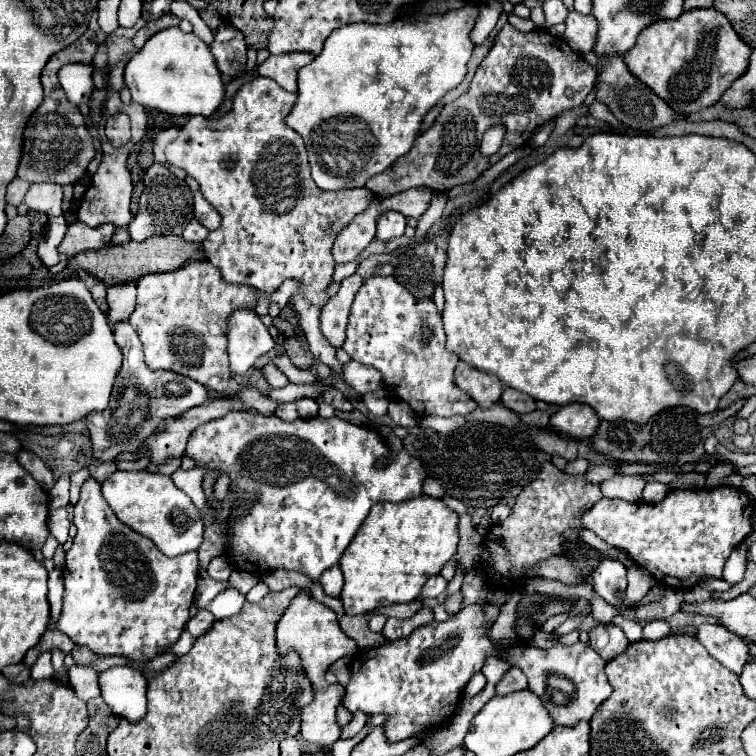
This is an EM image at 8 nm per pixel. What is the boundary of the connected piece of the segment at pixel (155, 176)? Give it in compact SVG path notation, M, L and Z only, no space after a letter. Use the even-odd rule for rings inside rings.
M152 164L146 170L144 176L144 192L140 196L140 208L134 216L134 220L128 224L128 232L132 236L132 240L142 242L148 236L156 236L156 234L182 234L184 226L194 218L194 194L188 188L188 184L180 178L176 178L168 166L164 164Z

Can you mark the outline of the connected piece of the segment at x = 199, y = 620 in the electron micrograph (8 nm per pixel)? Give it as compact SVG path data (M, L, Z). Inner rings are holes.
M198 610L198 612L188 620L186 630L188 630L194 638L198 638L200 634L204 634L204 632L212 626L214 620L216 620L216 618L214 618L208 610Z

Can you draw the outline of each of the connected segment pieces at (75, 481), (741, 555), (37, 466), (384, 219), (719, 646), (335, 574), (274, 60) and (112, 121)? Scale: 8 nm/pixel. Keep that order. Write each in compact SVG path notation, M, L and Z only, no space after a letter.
M80 470L71 475L70 481L70 502L75 505L80 497L80 489L82 484L90 477L90 473L86 470Z
M740 544L728 558L726 562L726 568L724 568L724 580L730 584L730 586L736 586L742 576L744 576L744 570L746 570L746 544Z
M20 450L18 454L16 454L16 458L18 458L18 462L42 484L42 488L52 488L54 486L54 476L52 476L52 472L46 468L46 464L34 454L34 452L28 452L28 450Z
M388 210L388 212L380 214L380 218L378 218L376 240L388 242L388 240L400 238L400 236L404 236L404 228L406 228L406 218L400 212Z
M700 624L696 630L696 638L712 658L716 658L724 668L734 674L740 674L750 658L744 640L738 638L734 632L728 632L720 624Z
M334 566L334 568L330 568L330 572L324 572L324 574L320 576L320 584L322 584L322 588L324 588L324 592L326 592L328 596L340 596L342 586L344 586L340 568Z
M292 52L270 56L264 64L258 66L258 74L276 80L284 90L296 92L298 90L298 70L310 64L316 56L312 52Z
M116 114L106 122L106 136L118 148L130 142L130 118L126 114Z

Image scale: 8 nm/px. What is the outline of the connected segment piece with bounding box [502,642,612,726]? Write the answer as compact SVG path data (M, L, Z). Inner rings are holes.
M574 644L574 646L554 646L550 650L540 650L532 646L516 646L512 652L508 652L502 658L508 664L518 666L526 678L528 678L528 690L534 692L546 710L550 712L552 720L560 726L574 726L580 720L590 720L596 708L610 696L612 686L608 684L608 678L604 674L606 662L586 644ZM550 676L560 676L570 680L572 684L552 684Z

